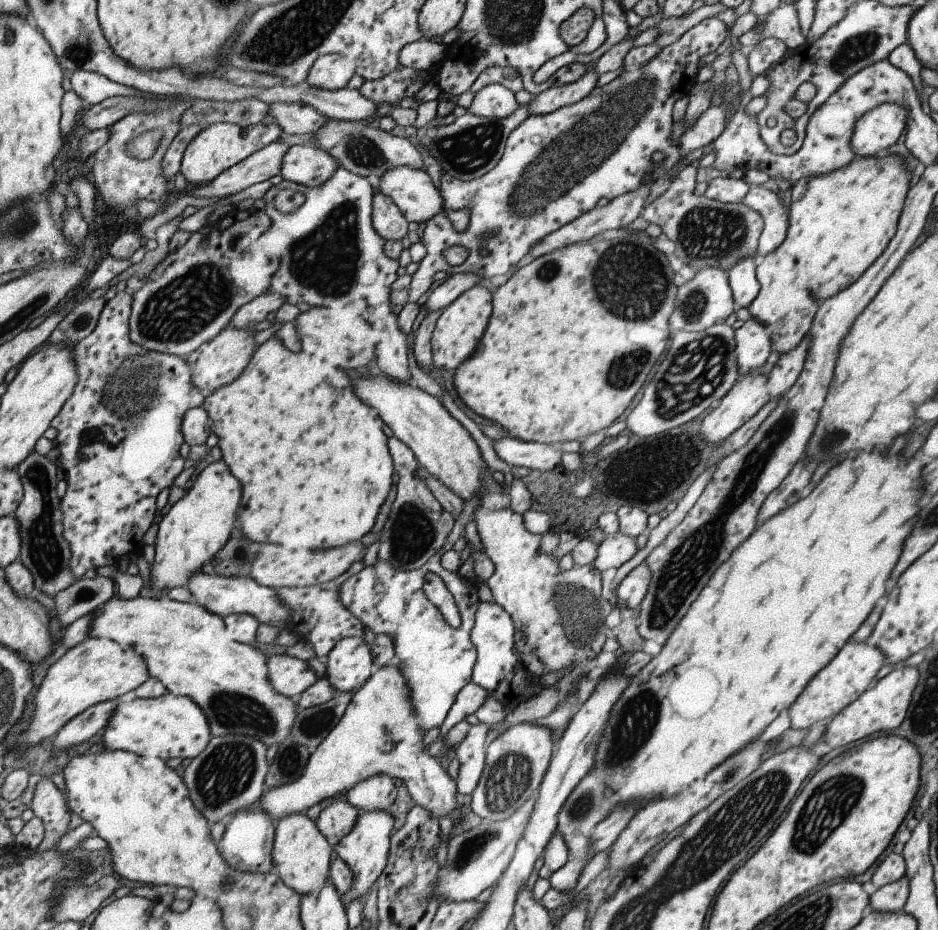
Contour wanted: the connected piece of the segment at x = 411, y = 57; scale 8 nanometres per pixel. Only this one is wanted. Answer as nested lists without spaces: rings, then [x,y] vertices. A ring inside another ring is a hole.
[[[421,38],[406,44],[398,54],[398,62],[401,66],[413,68],[413,70],[426,70],[432,64],[441,62],[447,46],[442,43],[432,42]]]

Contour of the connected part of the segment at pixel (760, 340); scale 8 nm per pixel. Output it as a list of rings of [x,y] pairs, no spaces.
[[[753,318],[734,330],[735,360],[739,376],[745,376],[763,366],[771,352],[769,333],[765,324]]]

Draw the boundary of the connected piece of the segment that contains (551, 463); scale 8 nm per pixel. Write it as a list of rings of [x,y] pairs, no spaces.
[[[505,437],[492,444],[497,458],[501,458],[507,466],[523,466],[539,471],[551,470],[559,465],[561,451],[554,450],[551,444],[525,442],[517,438]]]

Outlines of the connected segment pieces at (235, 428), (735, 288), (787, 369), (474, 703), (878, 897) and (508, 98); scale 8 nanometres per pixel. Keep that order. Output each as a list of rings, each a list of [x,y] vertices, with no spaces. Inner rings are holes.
[[[273,334],[265,342],[256,347],[249,364],[243,372],[230,382],[204,397],[202,407],[213,427],[217,437],[217,446],[225,460],[231,476],[241,484],[241,502],[237,508],[237,520],[241,534],[251,542],[269,542],[269,544],[281,544],[285,548],[305,548],[305,550],[325,550],[325,548],[337,548],[347,542],[357,542],[363,534],[367,534],[373,528],[373,522],[381,503],[387,498],[387,492],[391,488],[391,476],[393,476],[392,458],[386,445],[387,437],[383,434],[378,419],[378,414],[371,406],[365,406],[359,402],[359,398],[353,394],[352,380],[343,371],[355,368],[333,368],[325,360],[321,360],[317,354],[313,354],[313,348],[309,350],[309,344],[301,342],[300,351],[289,351],[283,342]]]
[[[743,258],[727,271],[735,309],[747,308],[757,296],[759,283],[754,274],[755,266],[755,258]]]
[[[805,336],[799,340],[799,344],[789,350],[787,354],[781,354],[779,362],[773,368],[773,400],[779,398],[794,382],[803,370],[805,354],[809,352],[809,340],[811,336]]]
[[[469,681],[457,692],[447,716],[445,716],[442,725],[439,727],[439,736],[437,738],[443,738],[445,732],[449,732],[451,726],[455,726],[457,722],[463,720],[469,714],[474,714],[475,710],[485,702],[487,697],[487,692],[481,686]]]
[[[903,876],[897,882],[881,886],[869,895],[867,910],[899,914],[902,912],[901,908],[905,904],[908,892],[907,878]]]
[[[488,84],[473,95],[467,111],[478,117],[505,118],[517,105],[513,95],[500,84]]]

